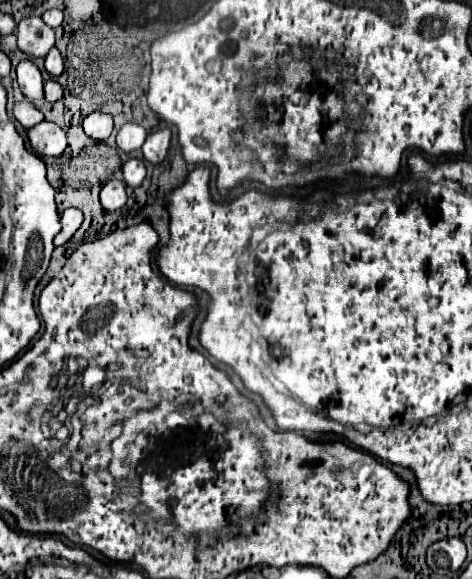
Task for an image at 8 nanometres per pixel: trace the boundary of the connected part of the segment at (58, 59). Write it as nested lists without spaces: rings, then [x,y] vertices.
[[[53,47],[47,57],[45,57],[45,69],[53,75],[53,77],[59,77],[63,73],[63,57],[59,53],[57,47]]]

